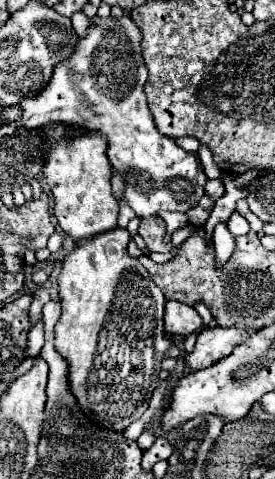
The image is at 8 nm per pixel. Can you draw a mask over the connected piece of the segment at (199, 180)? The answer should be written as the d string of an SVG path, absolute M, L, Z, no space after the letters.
M95 16L95 22L97 26L93 26L93 20L91 20L87 38L77 42L77 52L69 60L57 64L57 68L53 70L53 80L49 82L49 88L45 88L41 96L33 96L33 100L25 100L19 104L23 108L21 126L45 128L53 124L69 124L69 126L85 126L87 130L103 132L109 140L109 150L107 150L109 162L125 182L125 194L121 200L127 206L131 206L139 218L149 218L163 210L187 212L205 194L207 176L195 152L185 152L173 140L161 136L153 124L153 116L147 108L147 100L143 92L143 84L147 82L147 68L141 58L139 28L129 16L123 16L121 20L113 20L113 18L103 20Z

